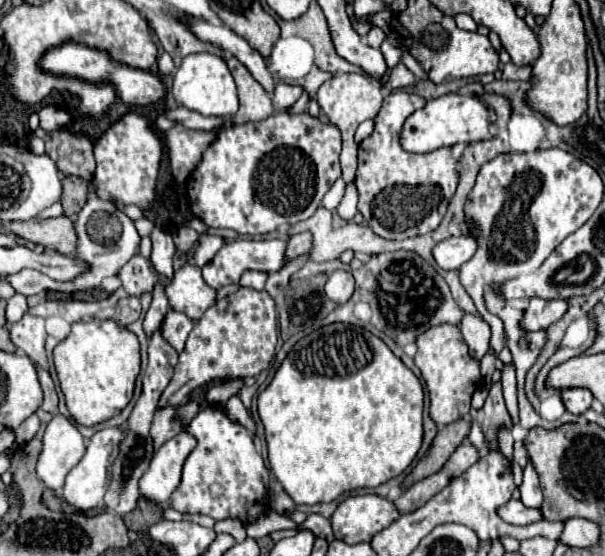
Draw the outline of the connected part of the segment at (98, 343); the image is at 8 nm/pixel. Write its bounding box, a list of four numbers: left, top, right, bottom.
[54,319,140,427]

